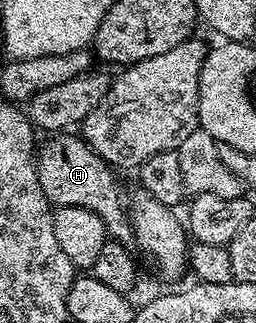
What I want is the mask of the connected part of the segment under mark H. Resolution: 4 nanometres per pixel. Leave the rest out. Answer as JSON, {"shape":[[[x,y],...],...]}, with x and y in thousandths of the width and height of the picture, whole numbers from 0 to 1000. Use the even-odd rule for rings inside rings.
{"shape":[[[207,412],[176,446],[137,467],[152,573],[211,644],[320,641],[355,647],[410,690],[414,718],[453,749],[492,759],[523,749],[520,697],[496,650],[496,616],[473,607],[473,567],[457,557],[461,533],[406,492],[387,489],[363,455],[301,412]]]}

